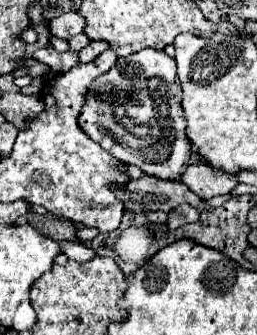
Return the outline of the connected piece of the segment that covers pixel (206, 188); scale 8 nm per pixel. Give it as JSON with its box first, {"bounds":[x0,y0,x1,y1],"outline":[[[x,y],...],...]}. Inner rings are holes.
{"bounds":[180,163,238,201],"outline":[[[202,163],[190,165],[180,177],[180,181],[186,183],[196,195],[200,195],[206,201],[216,195],[230,193],[238,185],[234,173],[222,173],[222,169],[210,169],[210,165]]]}

